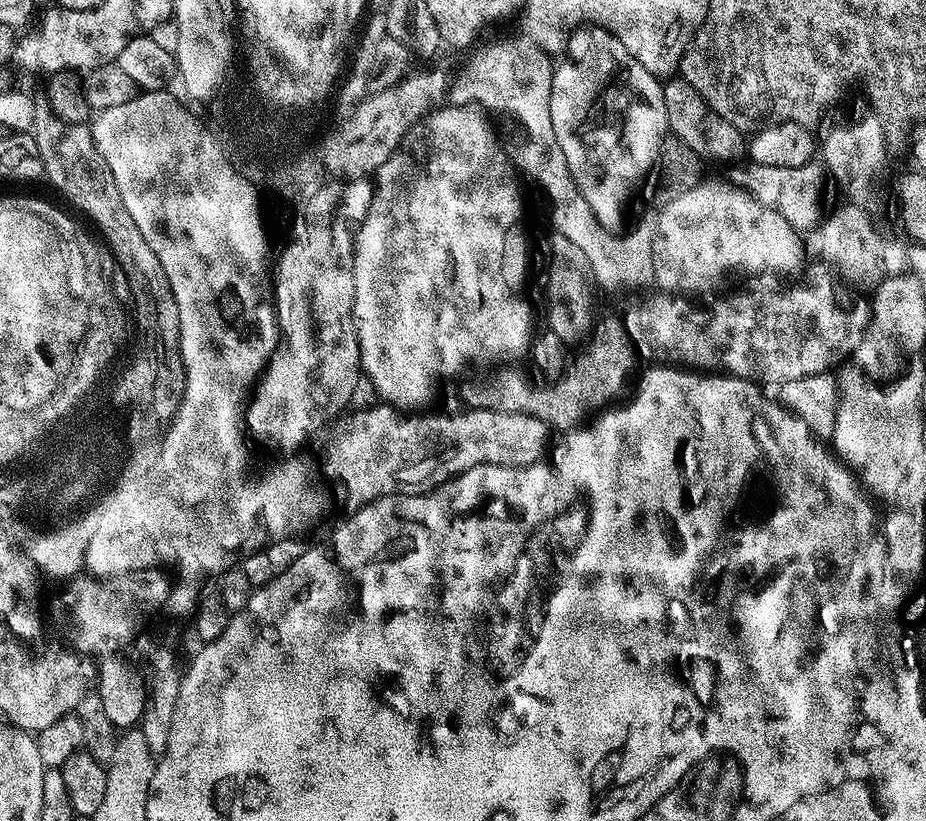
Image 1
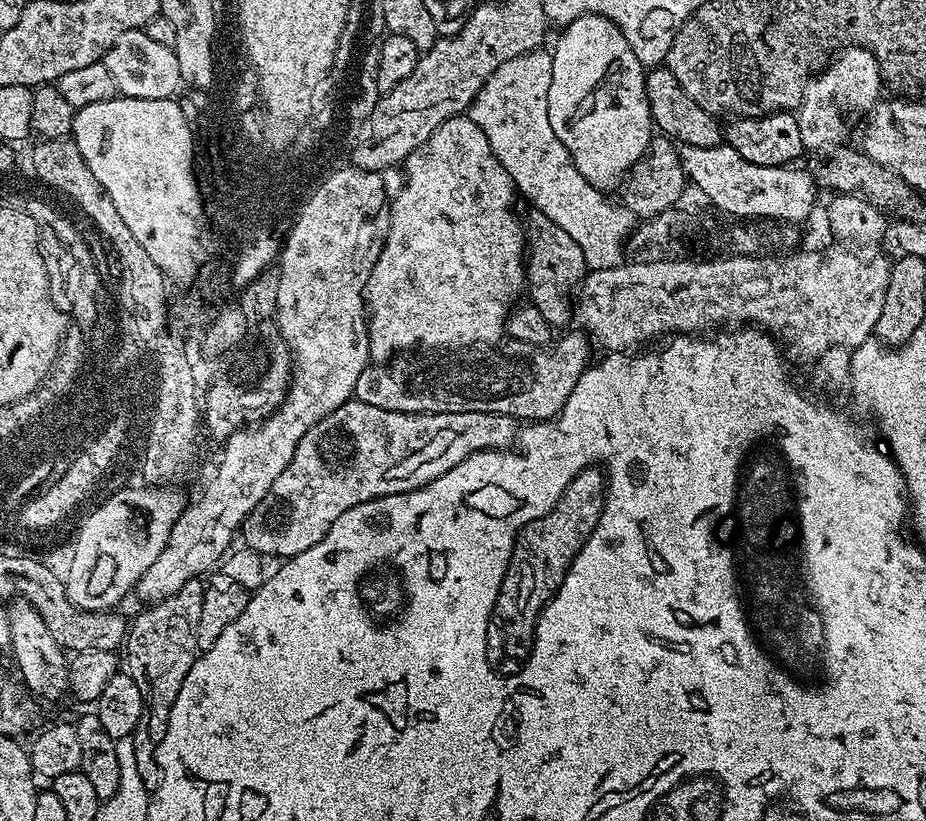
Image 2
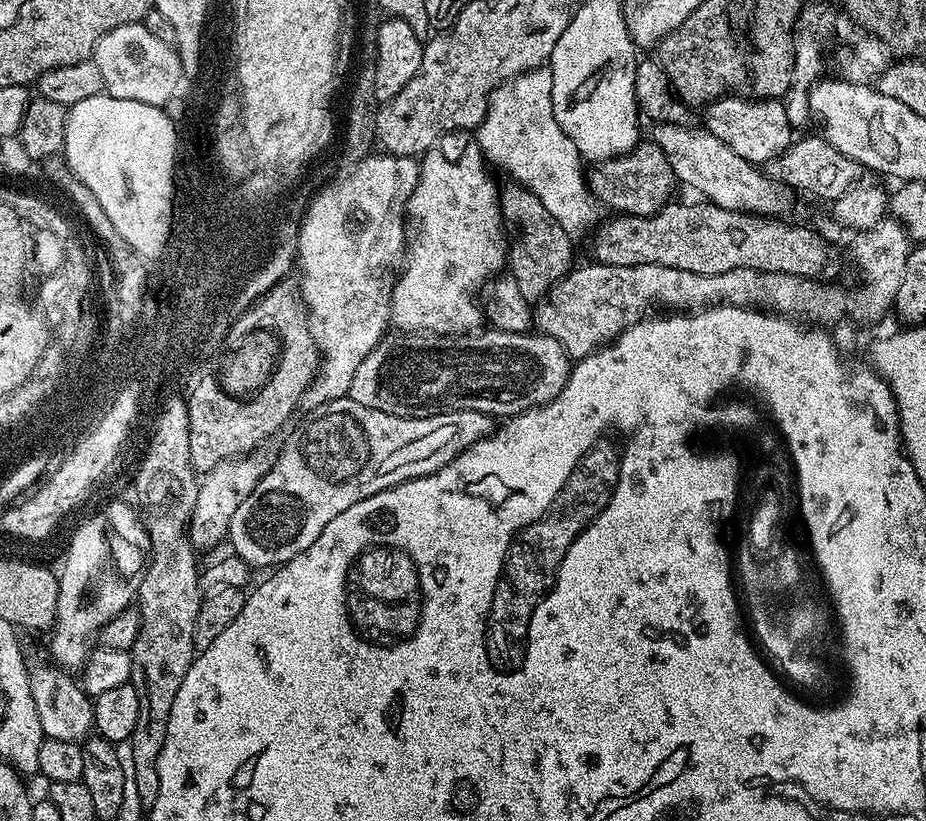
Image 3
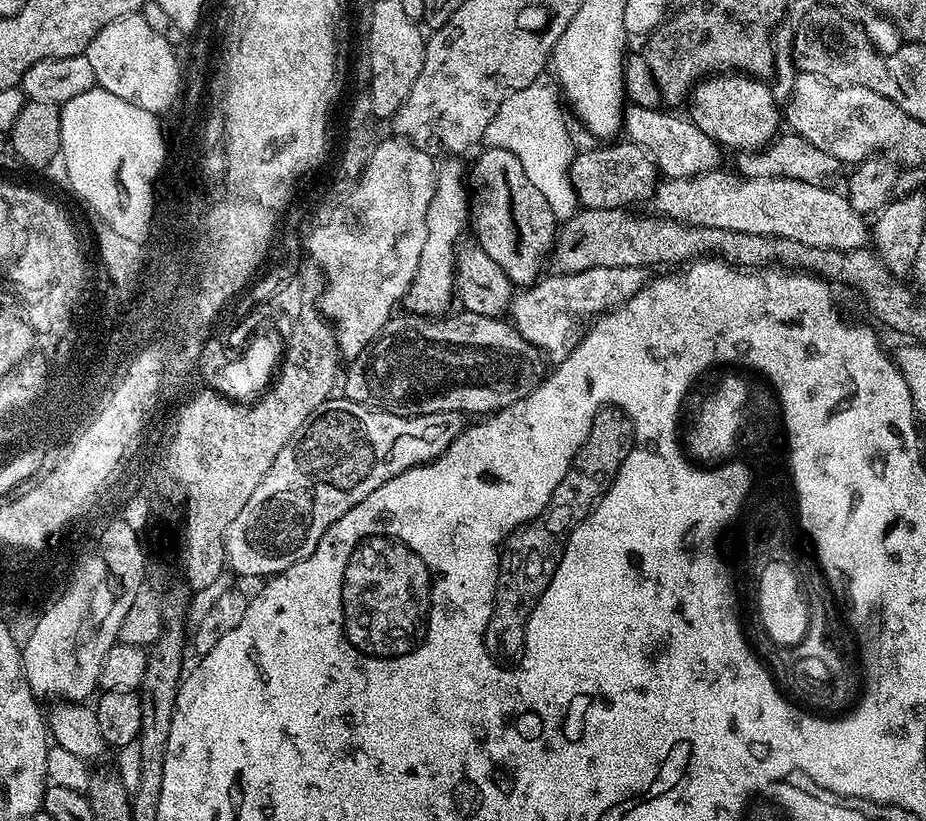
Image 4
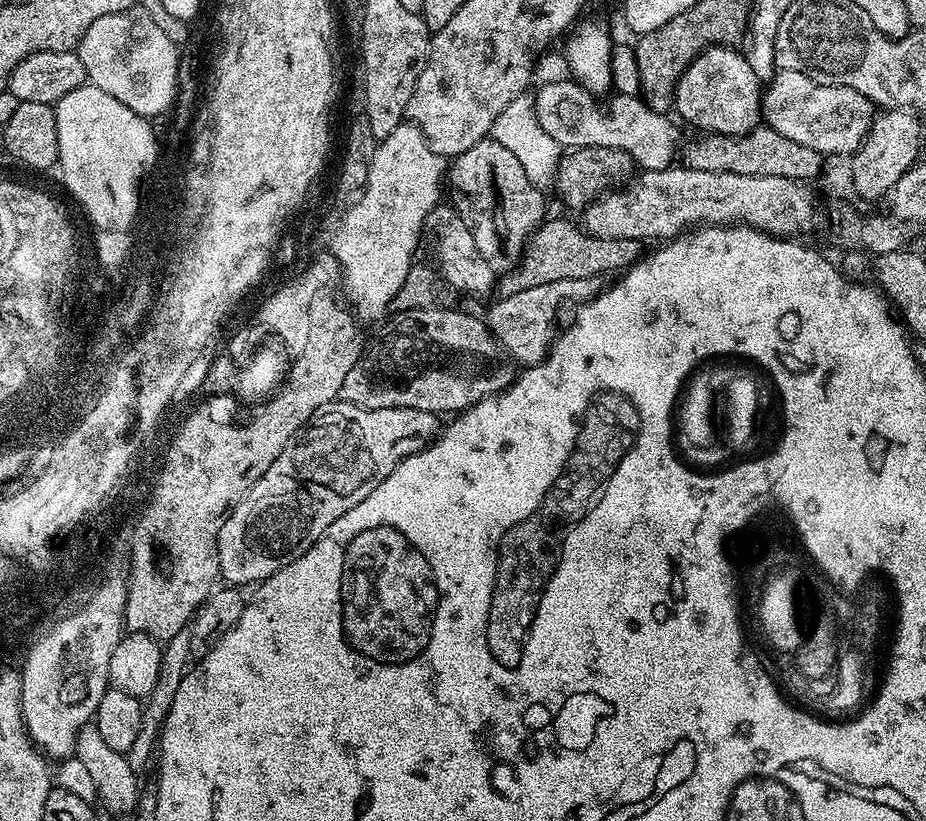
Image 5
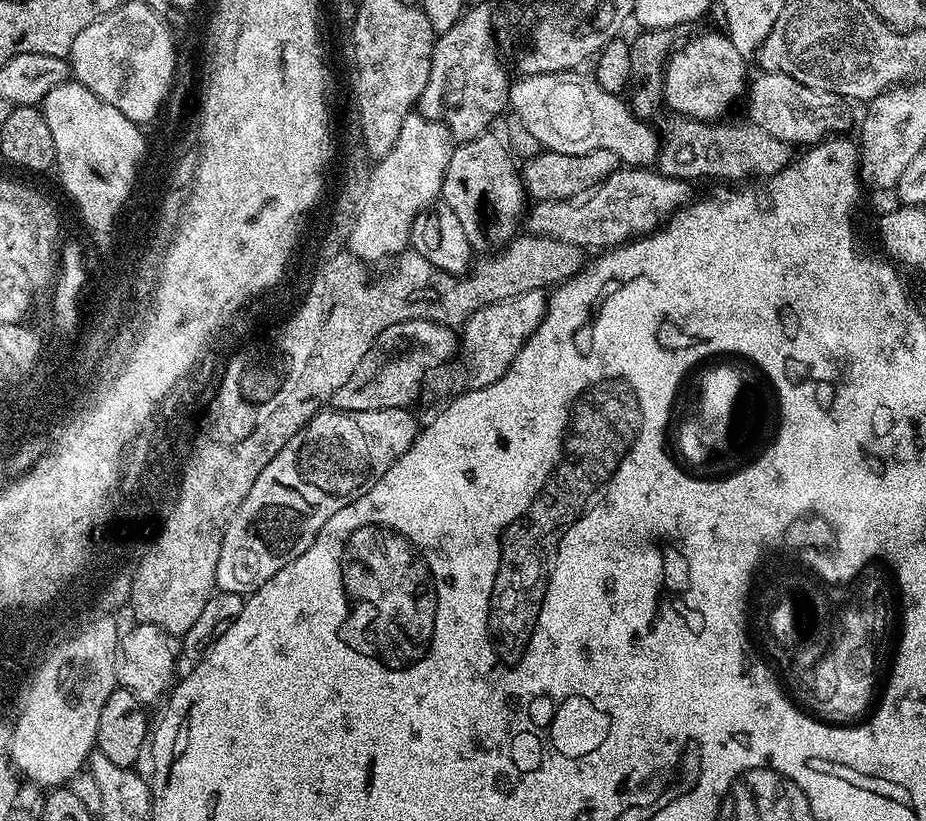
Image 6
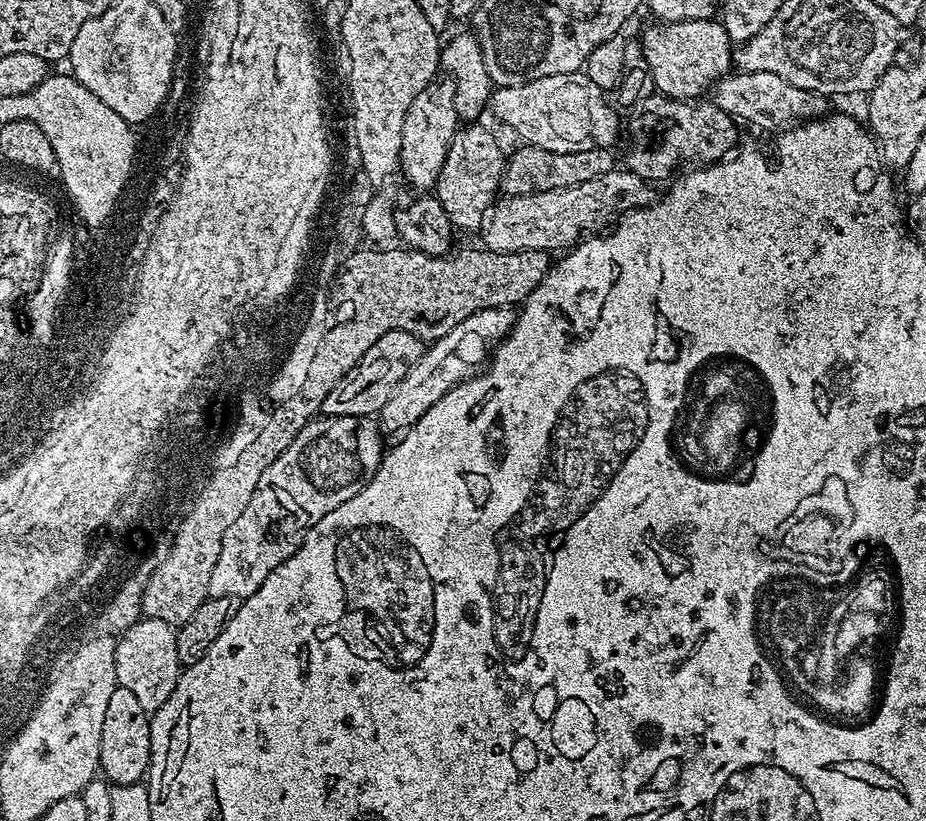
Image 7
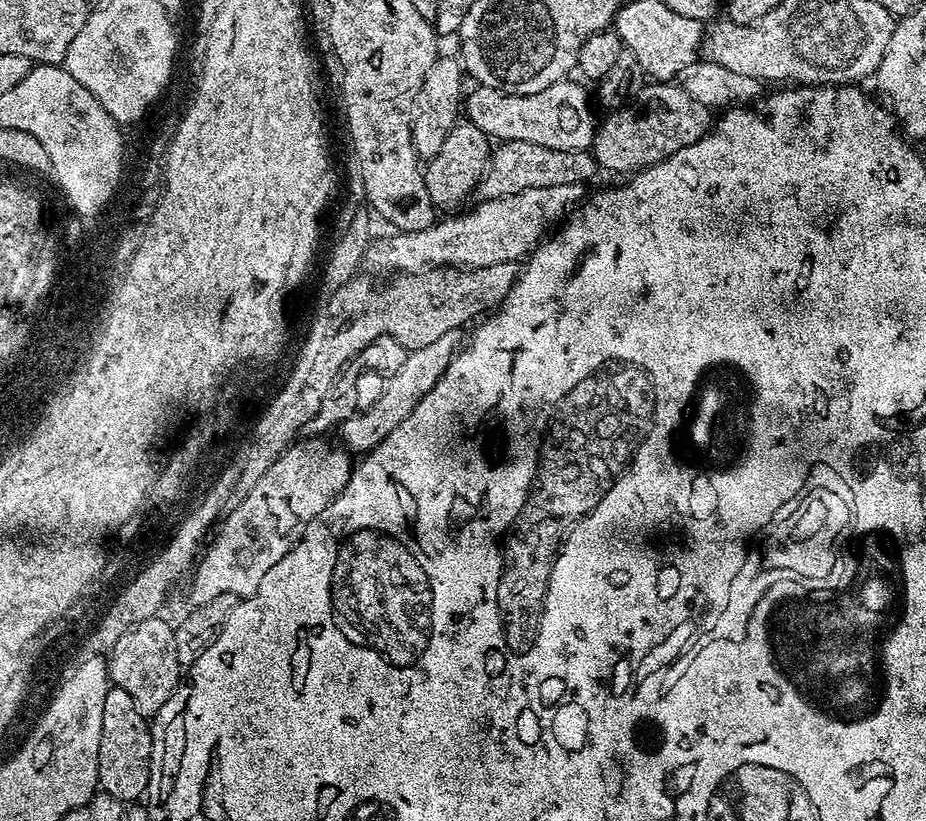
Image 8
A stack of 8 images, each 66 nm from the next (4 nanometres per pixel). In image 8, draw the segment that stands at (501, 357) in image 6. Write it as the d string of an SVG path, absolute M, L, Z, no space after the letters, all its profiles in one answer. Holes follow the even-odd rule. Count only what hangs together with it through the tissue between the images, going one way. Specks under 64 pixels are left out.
M459 331L442 334L442 338L430 342L430 346L411 349L405 355L401 368L392 373L390 379L385 383L389 384L385 386L384 393L365 412L357 411L355 414L347 416L343 424L339 425L338 433L340 432L341 438L344 439L343 447L353 453L367 454L377 448L391 432L398 430L398 426L402 426L402 422L406 422L406 418L410 418L410 414L418 406L418 402L422 402L422 398L426 398L426 394L430 394L432 387L450 366L453 356L460 351L462 347L462 336L460 340L460 335Z

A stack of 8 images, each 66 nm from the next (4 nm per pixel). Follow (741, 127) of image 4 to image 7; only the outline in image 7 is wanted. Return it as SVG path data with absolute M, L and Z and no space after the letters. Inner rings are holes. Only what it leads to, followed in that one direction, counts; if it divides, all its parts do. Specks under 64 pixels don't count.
M719 19L710 20L673 20L671 22L652 22L642 35L644 61L648 64L648 73L652 76L652 87L661 96L670 96L675 100L696 100L703 97L734 68L734 41L726 34Z

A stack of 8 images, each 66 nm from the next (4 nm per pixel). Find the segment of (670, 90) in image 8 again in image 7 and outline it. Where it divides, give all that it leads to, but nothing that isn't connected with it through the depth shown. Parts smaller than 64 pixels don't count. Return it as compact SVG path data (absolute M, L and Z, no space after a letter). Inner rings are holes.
M653 94L639 101L633 108L636 109L633 110L632 117L629 120L627 117L626 120L628 153L624 160L628 164L625 165L627 171L638 174L638 178L649 182L667 181L685 166L703 166L725 159L733 151L731 148L740 136L736 129L737 121L704 98L675 100L670 96Z

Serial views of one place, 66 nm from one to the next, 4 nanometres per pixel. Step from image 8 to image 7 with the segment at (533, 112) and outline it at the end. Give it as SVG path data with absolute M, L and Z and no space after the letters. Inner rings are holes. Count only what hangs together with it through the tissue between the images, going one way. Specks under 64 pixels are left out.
M583 71L570 74L550 74L550 78L534 78L525 84L496 88L490 97L490 112L497 116L512 132L521 136L524 144L533 144L542 150L554 150L558 154L574 154L578 150L613 147L612 143L622 136L622 116L615 112L606 101L606 93Z

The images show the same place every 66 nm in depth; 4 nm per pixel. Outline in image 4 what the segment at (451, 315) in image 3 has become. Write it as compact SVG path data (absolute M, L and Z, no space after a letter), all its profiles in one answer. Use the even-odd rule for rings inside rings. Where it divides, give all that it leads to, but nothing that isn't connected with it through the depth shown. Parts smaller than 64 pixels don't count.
M448 168L439 173L436 178L434 198L430 202L428 211L428 237L422 246L422 258L416 271L414 282L408 288L402 304L409 313L418 316L445 315L451 304L454 304L454 289L456 287L456 251L460 231L466 228L470 220L470 192L466 187L466 180L460 177L456 168Z

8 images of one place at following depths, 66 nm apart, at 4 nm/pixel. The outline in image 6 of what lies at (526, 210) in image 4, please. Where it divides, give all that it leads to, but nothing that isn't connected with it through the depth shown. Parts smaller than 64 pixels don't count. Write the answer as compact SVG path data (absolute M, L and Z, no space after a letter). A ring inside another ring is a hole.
M492 130L486 131L478 138L457 143L453 147L450 166L446 166L439 195L439 199L454 210L458 222L462 222L462 230L466 230L466 238L480 254L487 253L491 244L507 245L517 235L516 227L519 224L521 227L521 217L526 212L521 169L512 161L510 148L508 153L507 146L494 133Z

